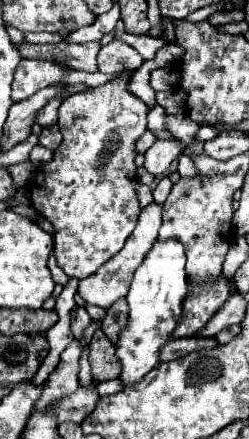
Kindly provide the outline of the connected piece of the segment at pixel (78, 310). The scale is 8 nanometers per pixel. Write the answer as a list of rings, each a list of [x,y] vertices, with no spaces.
[[[75,305],[71,309],[71,329],[73,329],[73,335],[79,339],[79,335],[83,335],[83,329],[87,327],[87,323],[91,321],[91,317],[87,315],[87,311],[79,305]]]

